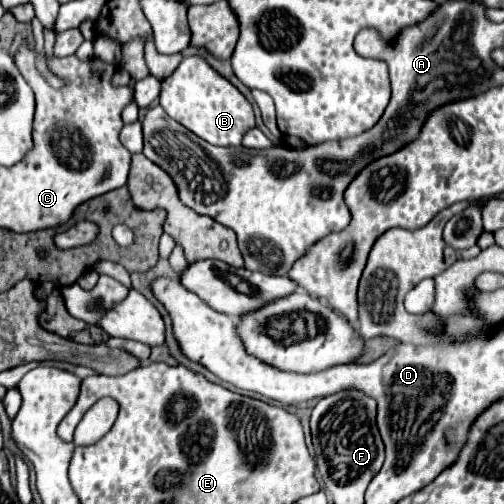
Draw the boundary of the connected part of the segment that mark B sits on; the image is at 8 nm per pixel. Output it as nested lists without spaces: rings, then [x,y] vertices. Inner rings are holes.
[[[200,56],[184,58],[178,68],[162,80],[160,106],[170,118],[176,118],[190,132],[214,146],[240,146],[244,132],[254,126],[254,110],[248,100]]]

